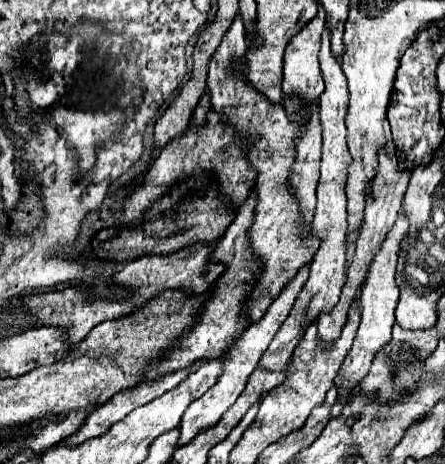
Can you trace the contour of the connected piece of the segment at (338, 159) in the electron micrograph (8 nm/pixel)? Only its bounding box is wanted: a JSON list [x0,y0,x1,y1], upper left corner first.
[259,28,351,370]

